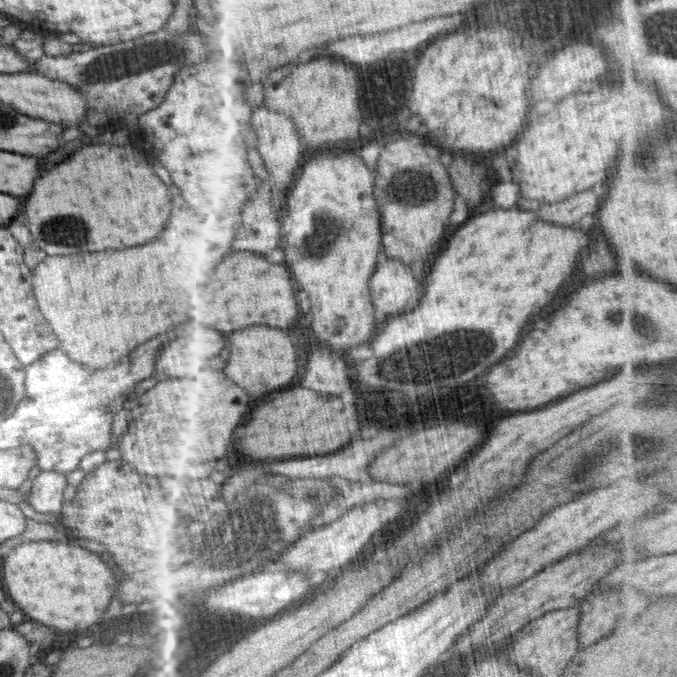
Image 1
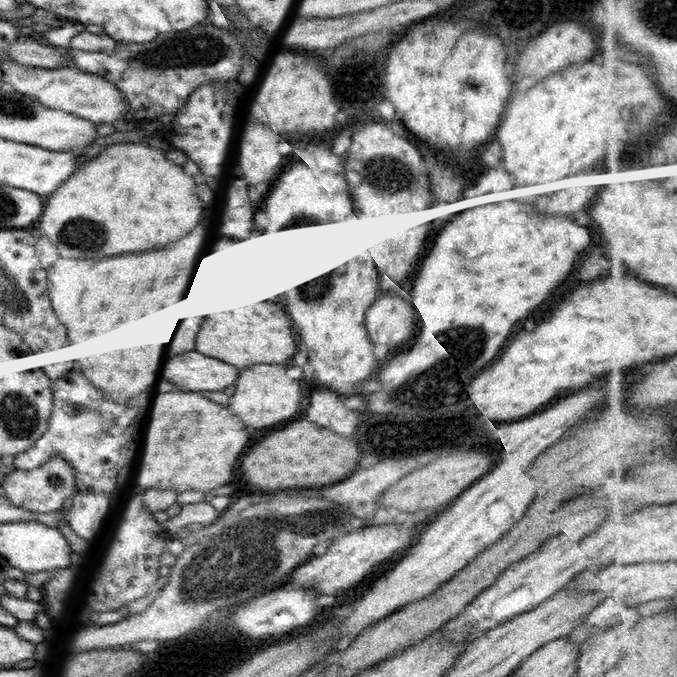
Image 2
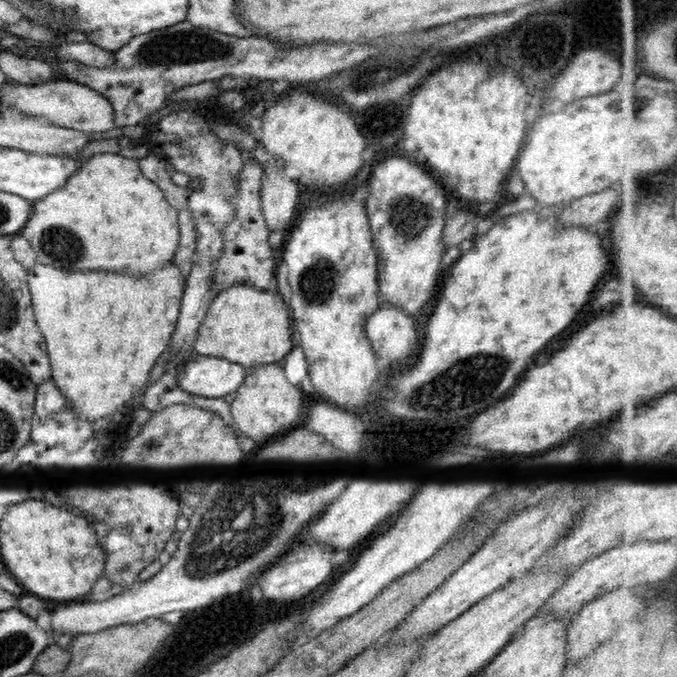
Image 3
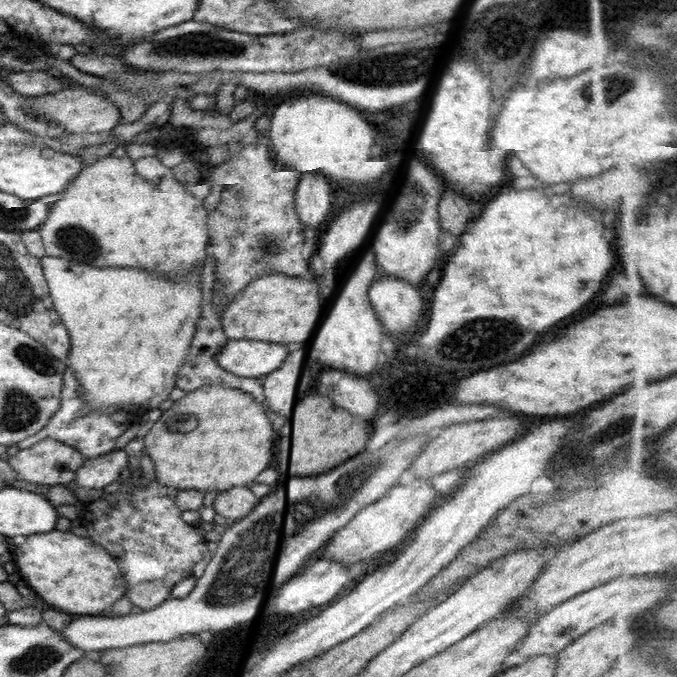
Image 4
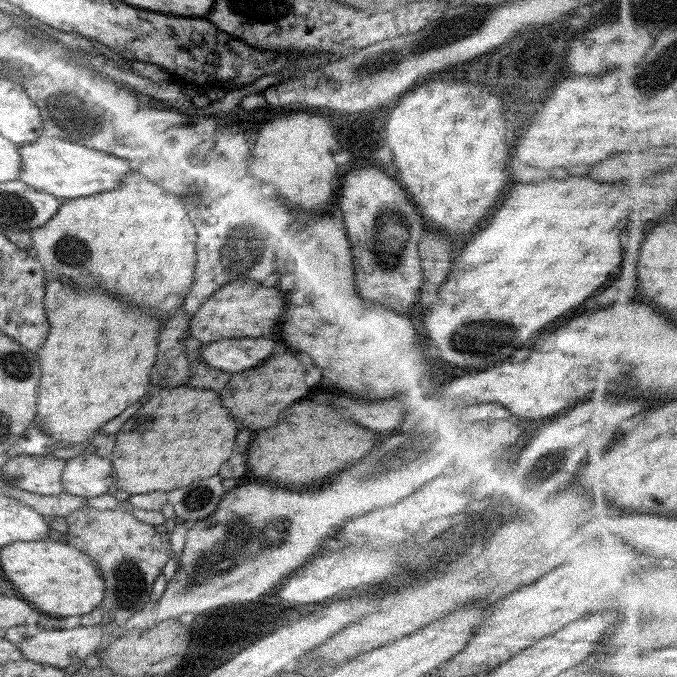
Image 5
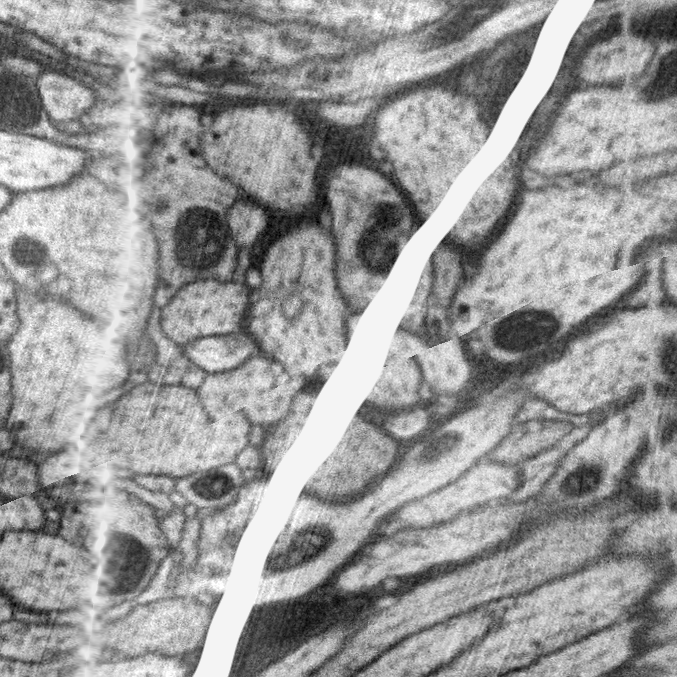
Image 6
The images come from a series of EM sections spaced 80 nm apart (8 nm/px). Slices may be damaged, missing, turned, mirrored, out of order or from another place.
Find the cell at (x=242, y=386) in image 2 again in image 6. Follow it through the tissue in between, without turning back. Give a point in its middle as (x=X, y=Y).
(x=235, y=401)

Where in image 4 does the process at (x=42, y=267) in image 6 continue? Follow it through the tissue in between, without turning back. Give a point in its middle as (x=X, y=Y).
(x=132, y=217)

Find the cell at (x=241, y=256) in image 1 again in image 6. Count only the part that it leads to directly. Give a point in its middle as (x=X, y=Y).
(x=204, y=308)

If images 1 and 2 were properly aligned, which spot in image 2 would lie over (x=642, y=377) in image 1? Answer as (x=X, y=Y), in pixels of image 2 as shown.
(x=630, y=375)

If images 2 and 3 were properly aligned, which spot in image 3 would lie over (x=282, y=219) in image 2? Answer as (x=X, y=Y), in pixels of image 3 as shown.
(x=301, y=257)

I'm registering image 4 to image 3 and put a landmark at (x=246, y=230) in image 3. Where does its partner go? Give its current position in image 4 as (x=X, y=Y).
(x=280, y=216)

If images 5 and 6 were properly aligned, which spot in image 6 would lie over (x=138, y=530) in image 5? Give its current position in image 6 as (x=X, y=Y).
(x=141, y=509)

